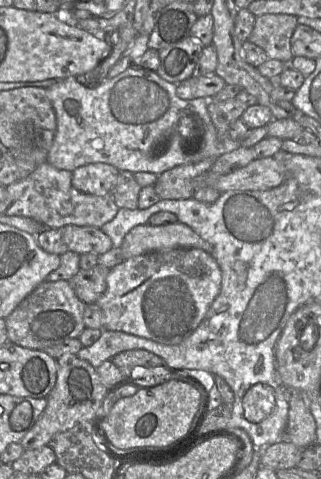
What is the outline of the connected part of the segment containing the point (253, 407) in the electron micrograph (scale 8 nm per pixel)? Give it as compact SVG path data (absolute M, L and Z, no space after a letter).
M256 383L245 393L243 415L251 423L259 423L269 417L276 408L274 389L266 383Z

